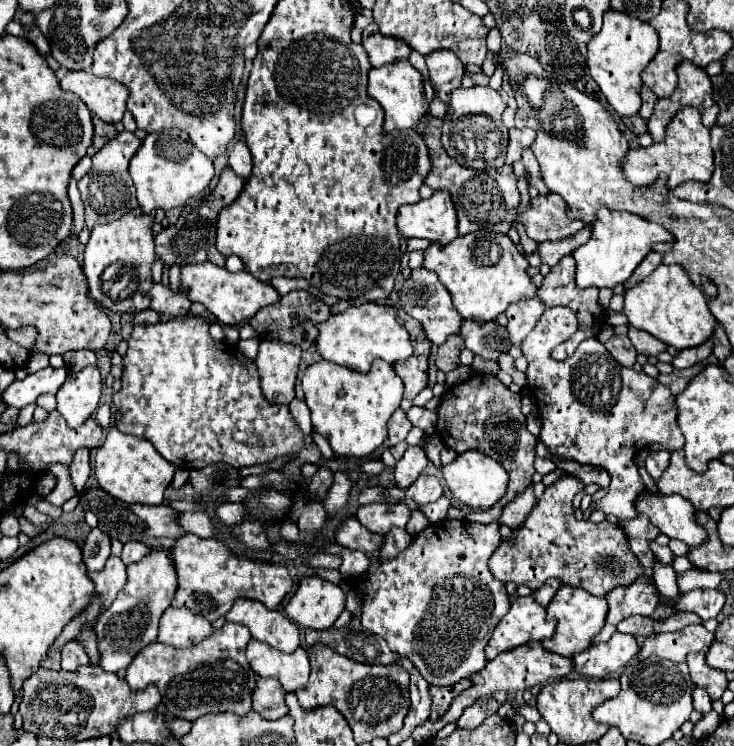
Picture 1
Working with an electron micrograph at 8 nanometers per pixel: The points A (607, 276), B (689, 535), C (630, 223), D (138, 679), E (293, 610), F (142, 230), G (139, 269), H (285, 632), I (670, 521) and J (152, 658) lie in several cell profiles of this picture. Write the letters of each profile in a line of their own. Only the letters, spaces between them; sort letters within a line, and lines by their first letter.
A C
B I
D J
E
F G
H

